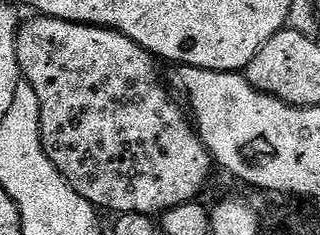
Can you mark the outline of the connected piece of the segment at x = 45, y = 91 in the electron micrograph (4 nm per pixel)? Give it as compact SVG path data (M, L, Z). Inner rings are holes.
M32 17L29 23L21 22L16 32L16 52L18 53L18 65L23 82L28 83L34 89L38 97L38 105L42 105L42 145L46 149L46 157L54 161L54 169L66 177L66 181L86 201L90 201L93 207L112 211L111 213L142 213L153 217L163 216L165 211L174 209L178 205L186 205L199 200L200 190L208 183L208 174L214 171L214 160L205 149L200 134L195 129L189 112L174 98L173 92L169 90L160 80L160 67L156 56L152 55L142 45L130 41L122 33L112 31L109 27L91 27L89 23L71 23L61 19L50 19L47 17Z

